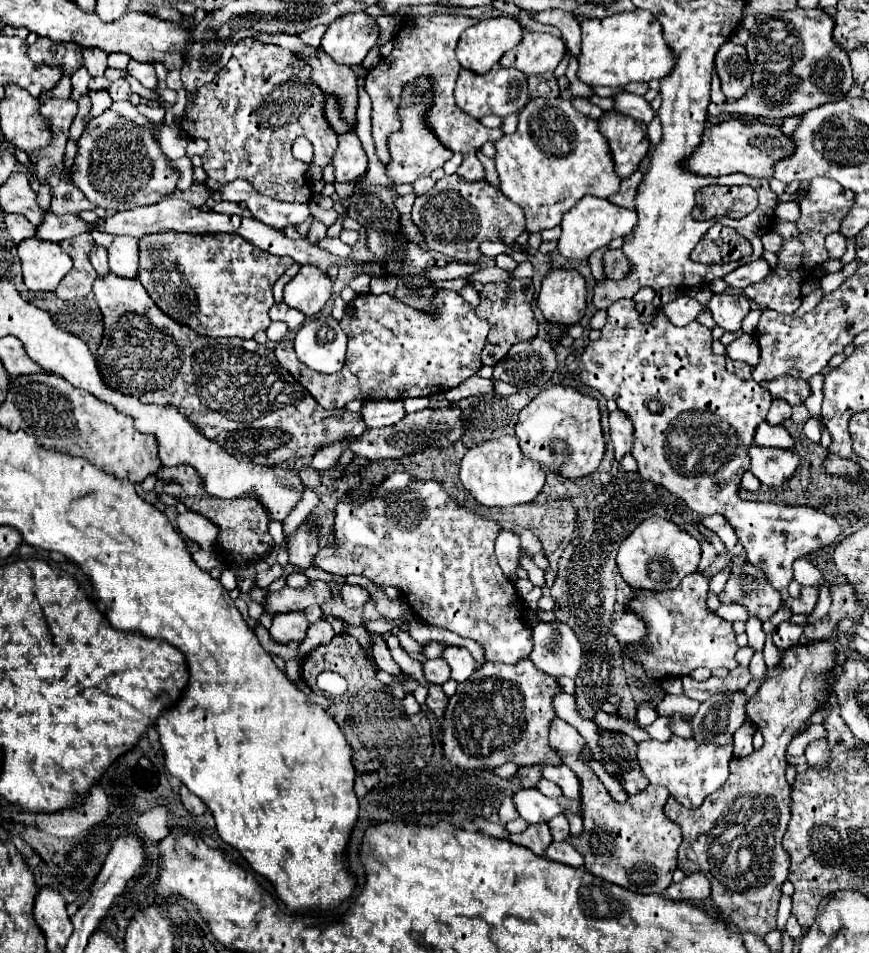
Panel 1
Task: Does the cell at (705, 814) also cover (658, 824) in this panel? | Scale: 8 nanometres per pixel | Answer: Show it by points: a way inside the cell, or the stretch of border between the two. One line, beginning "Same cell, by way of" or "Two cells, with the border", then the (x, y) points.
Two cells, with the border (669, 796), (663, 808), (664, 815), (672, 823), (680, 827), (682, 834), (682, 842), (677, 850), (677, 868)

